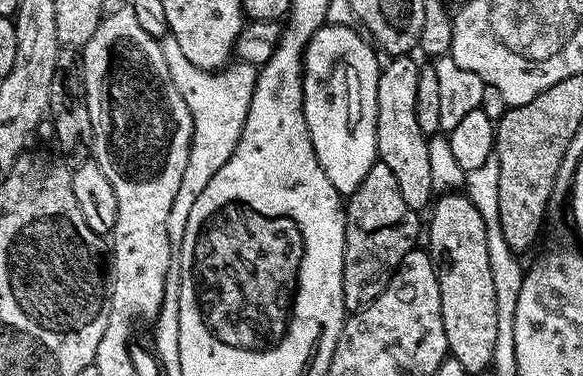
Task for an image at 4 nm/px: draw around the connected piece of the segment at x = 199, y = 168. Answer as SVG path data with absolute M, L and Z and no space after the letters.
M169 36L161 39L164 52L164 64L168 64L172 80L184 96L184 104L188 104L188 112L192 116L192 140L188 152L188 168L184 168L184 180L180 180L180 192L176 192L176 200L172 200L172 212L168 216L168 236L171 247L181 247L186 235L188 215L192 212L192 204L196 204L196 196L208 188L208 180L224 168L224 164L232 156L236 144L242 135L244 120L248 116L248 108L252 104L252 92L256 88L259 67L231 61L221 70L205 70L196 68L180 44Z

